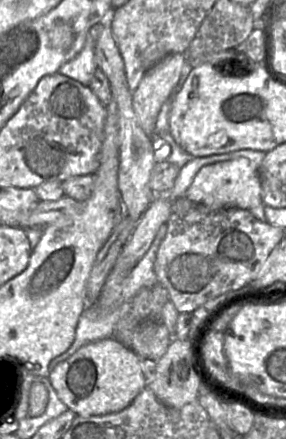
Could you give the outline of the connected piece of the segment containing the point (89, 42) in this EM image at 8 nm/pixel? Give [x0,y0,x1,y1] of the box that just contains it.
[58,25,100,87]

